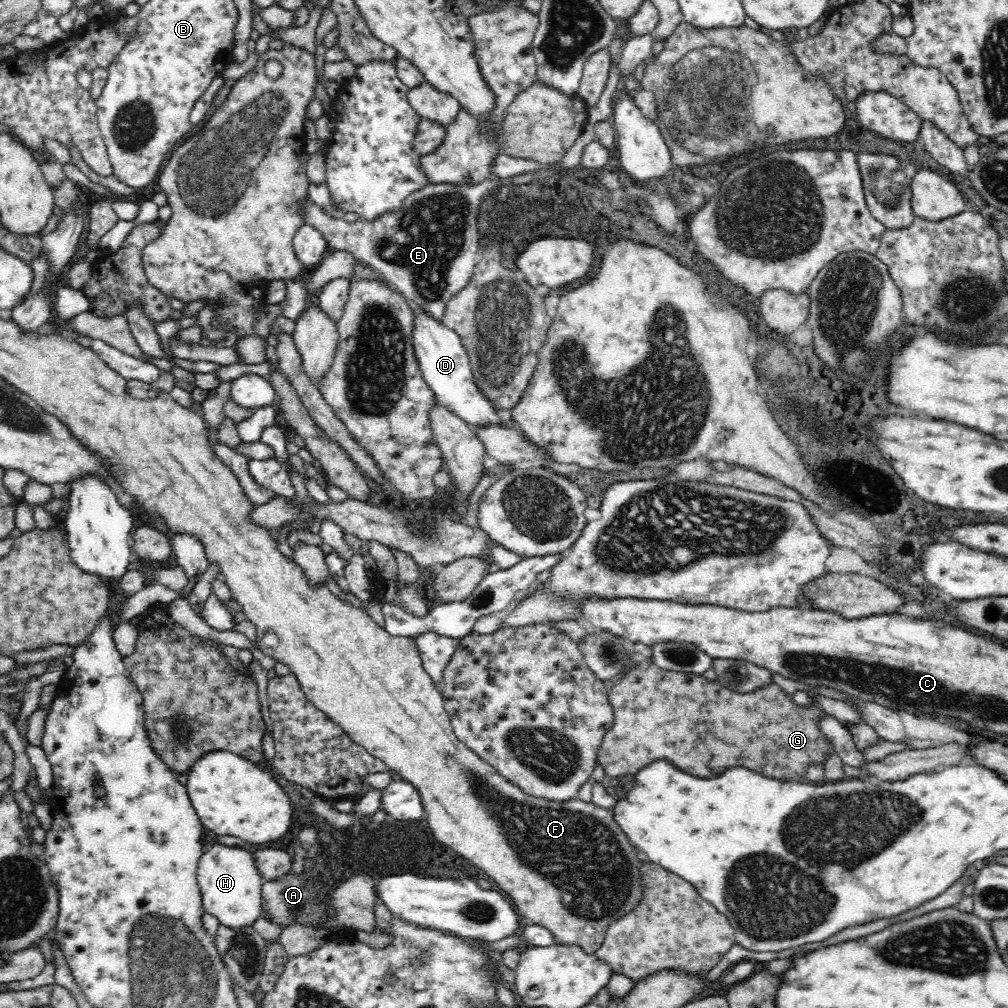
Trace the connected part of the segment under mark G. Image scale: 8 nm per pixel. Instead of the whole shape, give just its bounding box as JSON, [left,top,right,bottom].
[596,658,834,781]

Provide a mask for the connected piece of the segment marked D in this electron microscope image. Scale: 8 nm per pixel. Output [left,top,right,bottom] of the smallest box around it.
[408,304,515,428]

